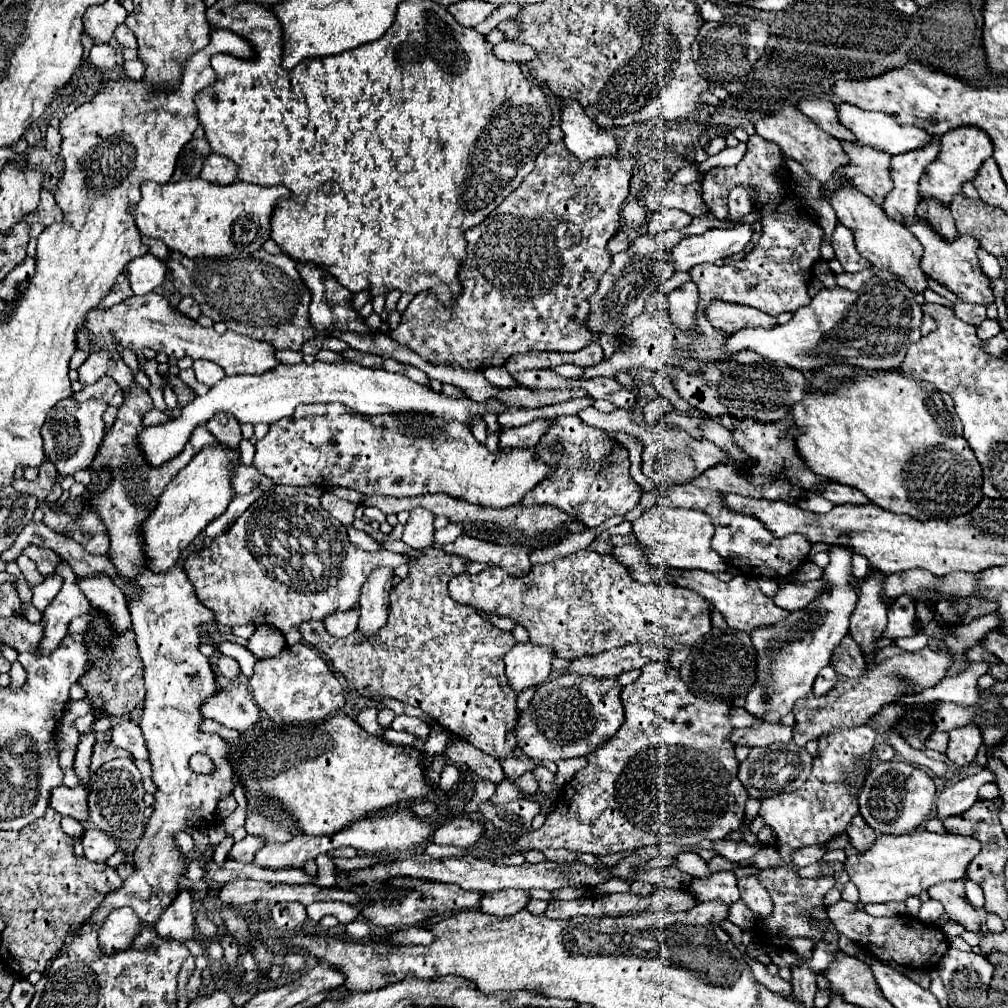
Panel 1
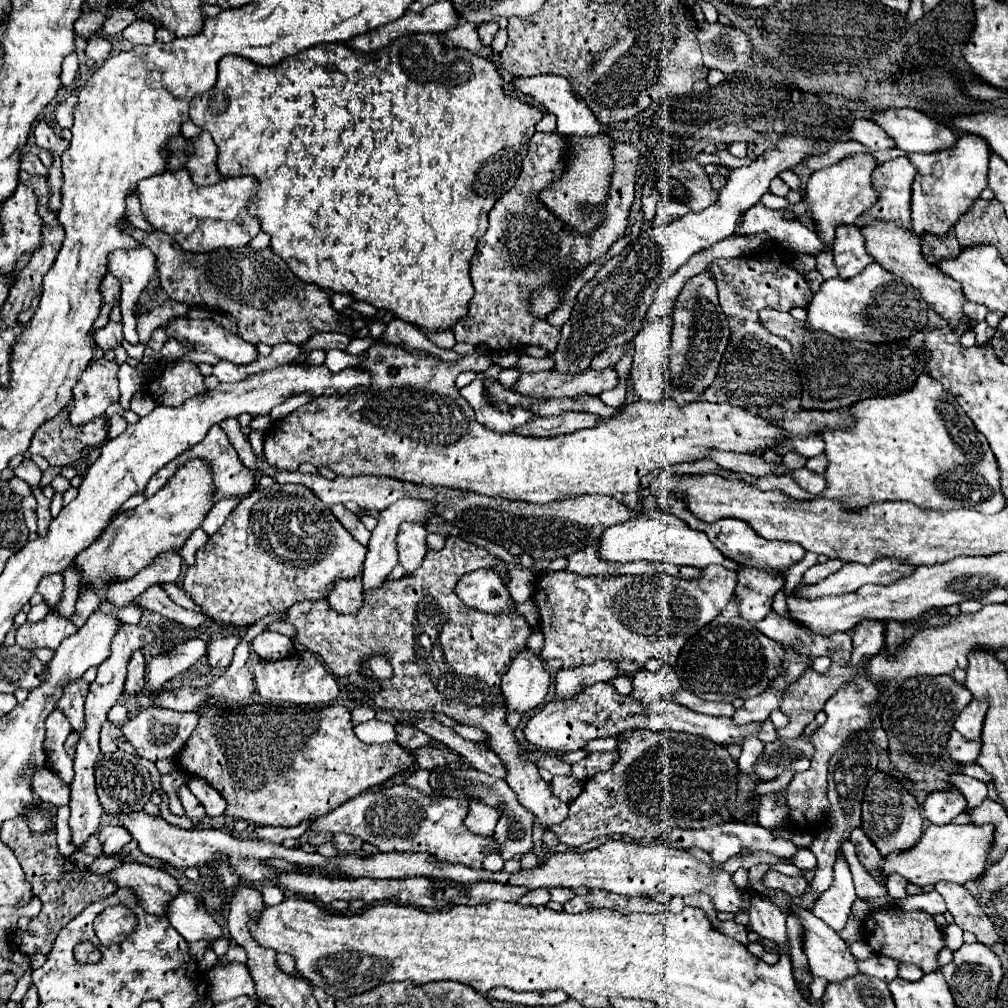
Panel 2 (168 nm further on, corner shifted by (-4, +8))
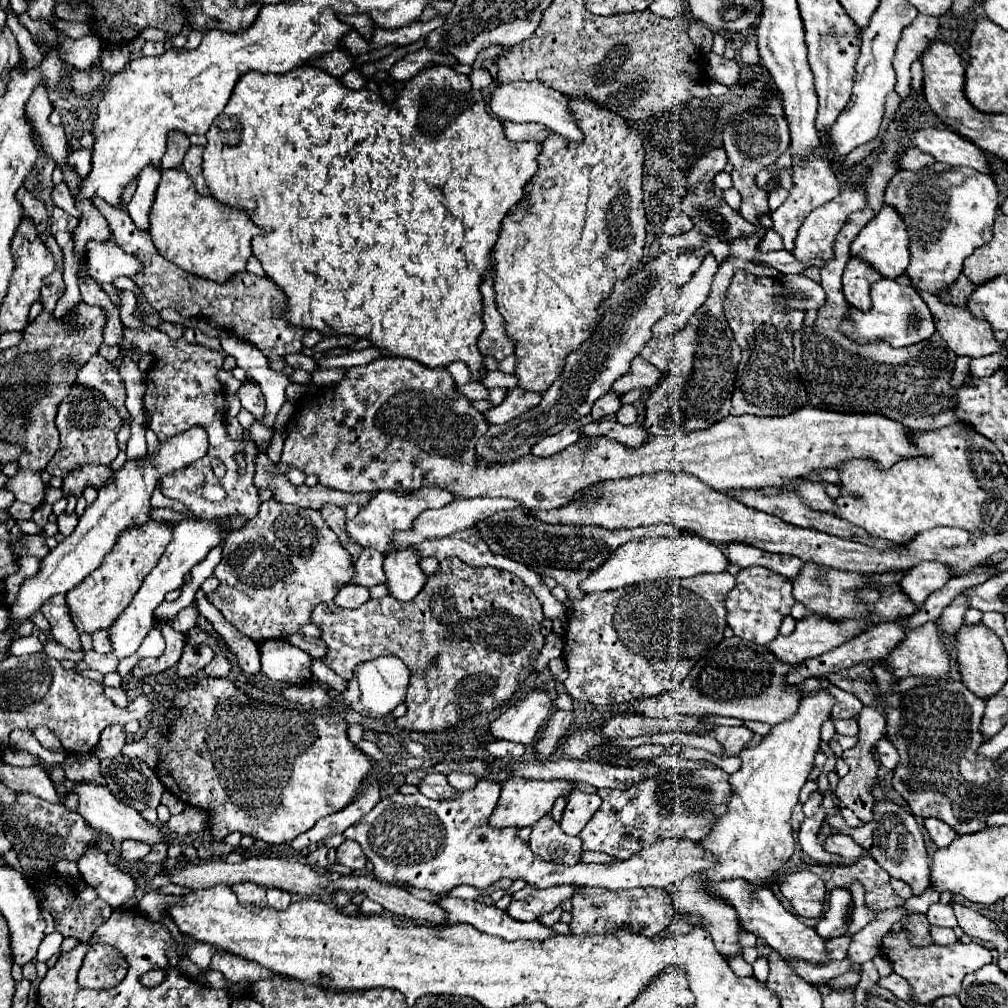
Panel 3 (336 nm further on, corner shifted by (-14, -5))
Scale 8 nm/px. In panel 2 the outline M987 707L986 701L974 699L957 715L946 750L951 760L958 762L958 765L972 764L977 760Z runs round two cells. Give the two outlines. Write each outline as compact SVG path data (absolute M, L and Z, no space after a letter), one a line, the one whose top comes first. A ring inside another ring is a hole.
M973 700L957 715L954 731L959 732L966 741L980 741L983 721L987 713L988 703Z
M952 731L946 750L951 760L958 762L958 765L972 764L977 760L978 752L981 751L981 741L966 741L959 732Z

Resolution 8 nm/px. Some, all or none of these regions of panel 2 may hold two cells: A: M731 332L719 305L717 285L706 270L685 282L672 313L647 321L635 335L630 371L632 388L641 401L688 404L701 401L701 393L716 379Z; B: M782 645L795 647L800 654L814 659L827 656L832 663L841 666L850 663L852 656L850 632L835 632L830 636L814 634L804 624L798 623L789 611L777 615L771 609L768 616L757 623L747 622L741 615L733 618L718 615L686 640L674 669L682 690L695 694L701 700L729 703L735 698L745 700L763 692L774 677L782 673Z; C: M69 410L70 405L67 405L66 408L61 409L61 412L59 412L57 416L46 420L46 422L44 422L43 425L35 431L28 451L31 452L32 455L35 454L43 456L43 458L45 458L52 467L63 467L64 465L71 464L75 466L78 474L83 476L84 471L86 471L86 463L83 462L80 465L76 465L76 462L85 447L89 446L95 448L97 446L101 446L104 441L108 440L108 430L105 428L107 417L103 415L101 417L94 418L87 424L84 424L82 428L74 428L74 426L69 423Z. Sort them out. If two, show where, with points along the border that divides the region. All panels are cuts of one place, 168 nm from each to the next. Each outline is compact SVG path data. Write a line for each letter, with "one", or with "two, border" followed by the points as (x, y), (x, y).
A: two, border (672, 313), (673, 324), (666, 351), (665, 400)
B: two, border (754, 623), (770, 639), (782, 644)
C: one

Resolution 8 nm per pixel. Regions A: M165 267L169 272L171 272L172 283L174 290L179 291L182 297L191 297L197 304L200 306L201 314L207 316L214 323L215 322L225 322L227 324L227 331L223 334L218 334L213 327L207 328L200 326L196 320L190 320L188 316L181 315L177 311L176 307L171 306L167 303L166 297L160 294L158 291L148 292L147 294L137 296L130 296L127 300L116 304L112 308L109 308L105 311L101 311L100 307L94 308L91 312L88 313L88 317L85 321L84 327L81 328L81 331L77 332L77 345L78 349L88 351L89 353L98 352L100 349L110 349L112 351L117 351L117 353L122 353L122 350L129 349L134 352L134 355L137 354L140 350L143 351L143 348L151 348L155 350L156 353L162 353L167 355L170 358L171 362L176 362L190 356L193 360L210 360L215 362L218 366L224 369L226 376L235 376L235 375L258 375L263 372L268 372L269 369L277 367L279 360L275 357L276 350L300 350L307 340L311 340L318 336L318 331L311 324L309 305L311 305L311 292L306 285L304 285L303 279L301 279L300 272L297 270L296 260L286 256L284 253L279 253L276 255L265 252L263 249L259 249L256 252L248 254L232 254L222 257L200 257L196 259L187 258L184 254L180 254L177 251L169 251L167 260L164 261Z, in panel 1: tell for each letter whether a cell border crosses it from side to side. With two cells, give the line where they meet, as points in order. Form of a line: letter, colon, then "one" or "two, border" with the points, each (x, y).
A: two, border (227, 329), (267, 342), (276, 349)

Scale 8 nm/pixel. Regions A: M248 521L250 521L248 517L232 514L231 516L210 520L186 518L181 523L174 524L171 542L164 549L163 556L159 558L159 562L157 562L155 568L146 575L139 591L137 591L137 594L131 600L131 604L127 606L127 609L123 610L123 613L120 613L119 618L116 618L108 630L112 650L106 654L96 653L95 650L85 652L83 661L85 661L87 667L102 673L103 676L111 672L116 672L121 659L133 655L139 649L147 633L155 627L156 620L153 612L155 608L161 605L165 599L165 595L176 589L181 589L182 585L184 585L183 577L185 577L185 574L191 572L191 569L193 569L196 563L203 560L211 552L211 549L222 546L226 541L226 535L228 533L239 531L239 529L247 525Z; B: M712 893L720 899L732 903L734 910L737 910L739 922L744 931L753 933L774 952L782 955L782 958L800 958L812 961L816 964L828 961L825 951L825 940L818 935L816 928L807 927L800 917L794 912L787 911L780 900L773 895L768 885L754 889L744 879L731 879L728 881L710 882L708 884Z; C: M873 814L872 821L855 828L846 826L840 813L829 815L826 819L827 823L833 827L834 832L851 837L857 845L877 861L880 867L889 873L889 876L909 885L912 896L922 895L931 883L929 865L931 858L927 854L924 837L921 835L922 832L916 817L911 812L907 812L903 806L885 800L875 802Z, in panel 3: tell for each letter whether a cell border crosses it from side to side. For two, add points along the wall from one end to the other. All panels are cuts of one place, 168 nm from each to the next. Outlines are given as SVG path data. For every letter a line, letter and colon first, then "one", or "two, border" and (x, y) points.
A: one
B: one
C: one

